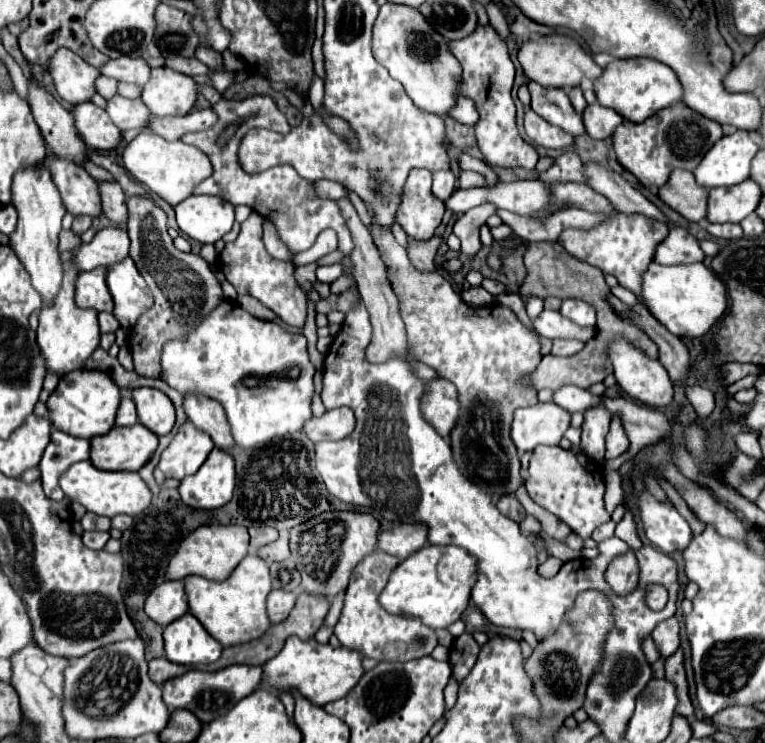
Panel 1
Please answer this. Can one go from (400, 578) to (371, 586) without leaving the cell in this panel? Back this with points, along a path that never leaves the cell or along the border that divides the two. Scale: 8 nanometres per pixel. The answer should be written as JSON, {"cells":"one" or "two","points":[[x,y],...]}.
{"cells":"two","points":[[400,561],[391,572],[387,585],[379,594],[378,601],[380,607],[384,608],[384,611],[393,613],[395,616],[411,617]]}

